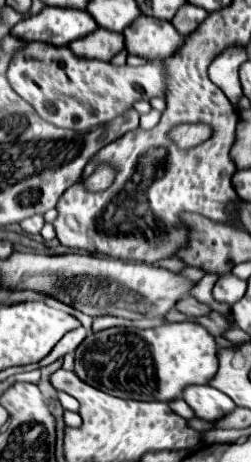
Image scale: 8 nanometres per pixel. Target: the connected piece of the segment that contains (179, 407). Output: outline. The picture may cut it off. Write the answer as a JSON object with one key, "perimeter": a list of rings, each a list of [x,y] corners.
{"perimeter":[[[177,399],[177,401],[169,403],[169,407],[171,407],[177,415],[181,415],[181,417],[185,417],[185,419],[195,419],[193,409],[189,409],[189,405],[185,405],[185,401],[183,401],[183,399]]]}

